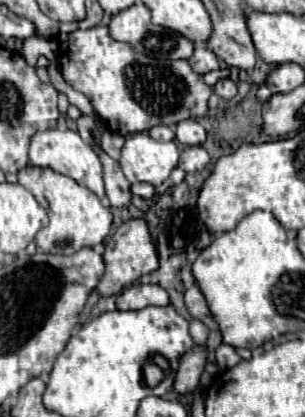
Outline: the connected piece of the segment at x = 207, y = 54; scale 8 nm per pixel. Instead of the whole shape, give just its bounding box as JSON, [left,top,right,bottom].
[189,47,219,75]

